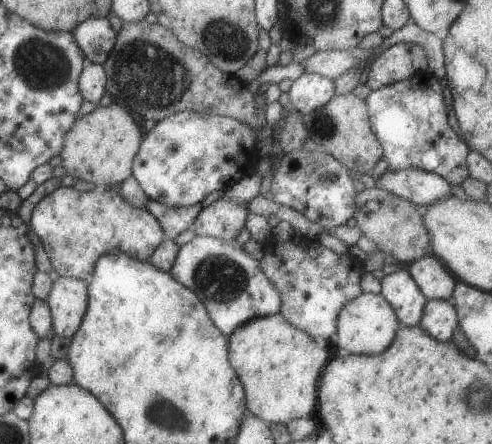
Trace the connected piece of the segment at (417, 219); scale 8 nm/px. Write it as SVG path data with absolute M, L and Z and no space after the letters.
M378 187L359 192L355 201L357 209L353 217L357 222L356 226L365 237L376 243L377 250L392 254L404 264L413 263L430 253L430 239L422 220L421 207Z

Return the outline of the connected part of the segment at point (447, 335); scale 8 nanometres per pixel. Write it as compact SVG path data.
M442 299L426 301L424 314L419 324L432 338L440 342L450 341L455 330L459 327L459 320L454 305Z

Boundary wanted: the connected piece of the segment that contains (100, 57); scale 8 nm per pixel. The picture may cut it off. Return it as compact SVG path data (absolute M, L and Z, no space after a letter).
M92 17L74 28L72 34L86 60L103 65L114 48L117 34L108 18Z

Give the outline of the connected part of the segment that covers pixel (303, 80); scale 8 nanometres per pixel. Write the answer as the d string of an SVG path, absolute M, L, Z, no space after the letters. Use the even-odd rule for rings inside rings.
M304 73L289 90L292 107L303 114L322 108L335 95L336 82L318 73Z

